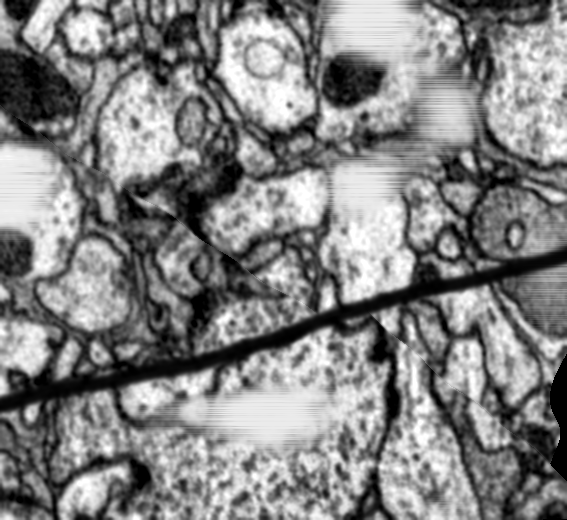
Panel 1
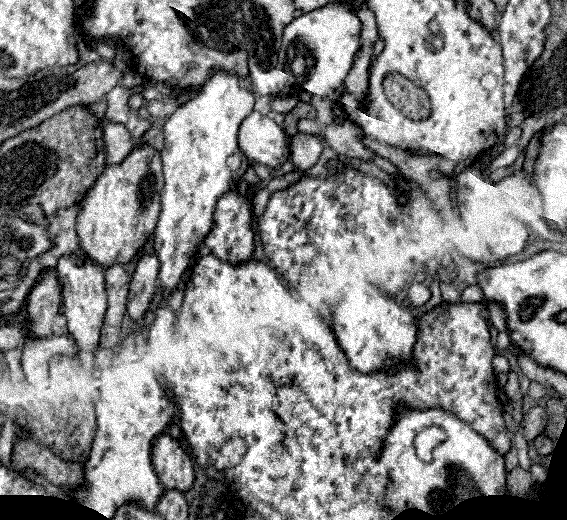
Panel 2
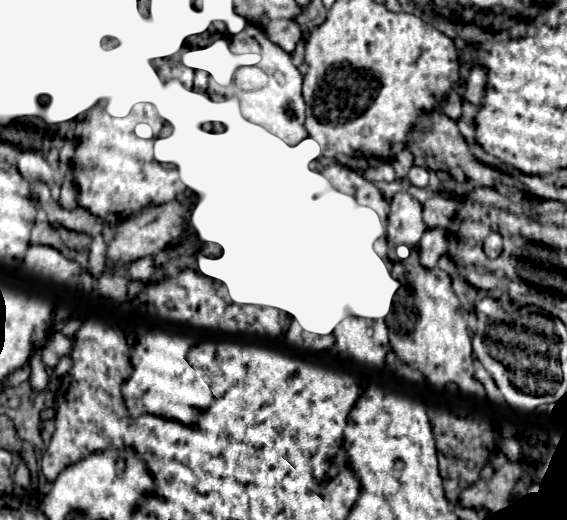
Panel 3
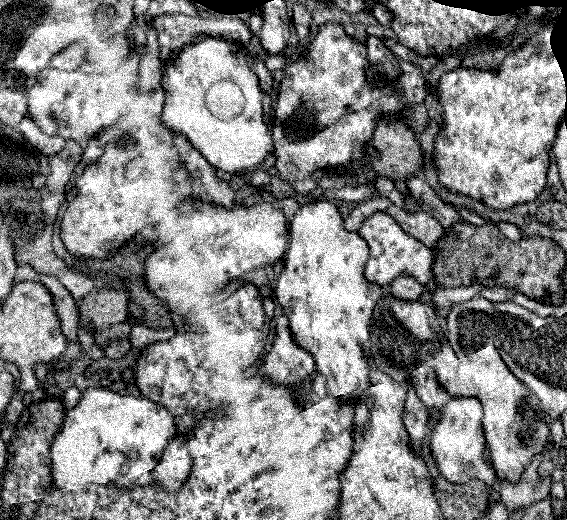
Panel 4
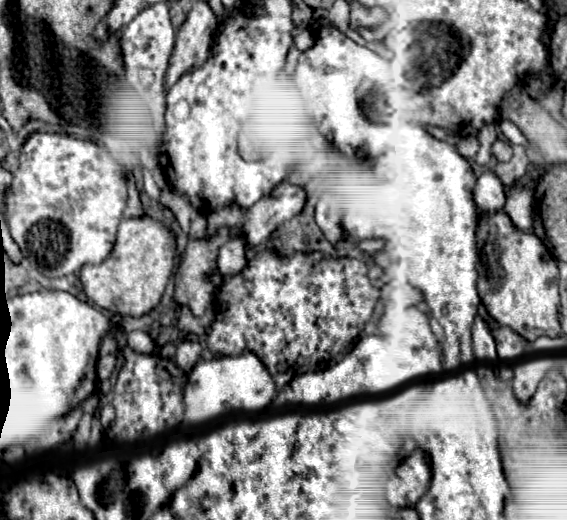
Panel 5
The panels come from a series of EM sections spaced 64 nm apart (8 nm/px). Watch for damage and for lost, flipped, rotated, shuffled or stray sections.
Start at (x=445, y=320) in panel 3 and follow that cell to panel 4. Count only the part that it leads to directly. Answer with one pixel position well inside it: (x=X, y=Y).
(x=406, y=336)

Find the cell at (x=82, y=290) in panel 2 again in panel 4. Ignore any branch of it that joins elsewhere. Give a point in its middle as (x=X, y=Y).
(x=458, y=443)

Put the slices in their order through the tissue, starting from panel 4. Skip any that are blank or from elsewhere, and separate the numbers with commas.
4, 1, 3, 5, 2

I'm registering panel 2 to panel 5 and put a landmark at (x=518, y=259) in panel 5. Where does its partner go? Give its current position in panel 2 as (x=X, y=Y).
(x=117, y=201)

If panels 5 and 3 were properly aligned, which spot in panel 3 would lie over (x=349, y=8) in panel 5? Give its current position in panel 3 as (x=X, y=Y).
(x=273, y=16)

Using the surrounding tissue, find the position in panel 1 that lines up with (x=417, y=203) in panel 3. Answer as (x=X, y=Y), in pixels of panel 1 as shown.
(x=436, y=189)

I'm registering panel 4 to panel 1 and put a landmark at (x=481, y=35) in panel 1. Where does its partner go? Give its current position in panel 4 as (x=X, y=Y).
(x=444, y=80)

